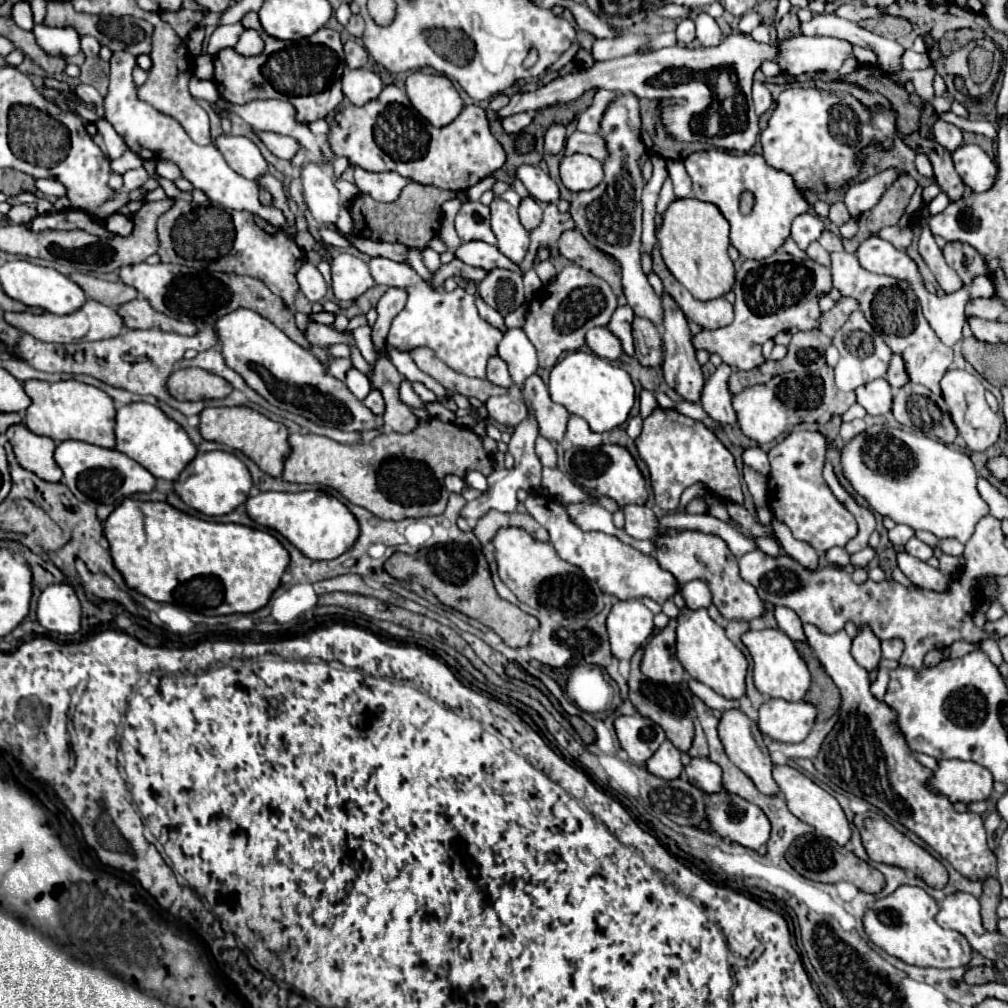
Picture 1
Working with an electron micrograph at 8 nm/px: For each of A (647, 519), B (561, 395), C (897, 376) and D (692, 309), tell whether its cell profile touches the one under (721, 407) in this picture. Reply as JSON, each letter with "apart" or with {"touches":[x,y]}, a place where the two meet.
{"A":"apart","B":"apart","C":"apart","D":"apart"}

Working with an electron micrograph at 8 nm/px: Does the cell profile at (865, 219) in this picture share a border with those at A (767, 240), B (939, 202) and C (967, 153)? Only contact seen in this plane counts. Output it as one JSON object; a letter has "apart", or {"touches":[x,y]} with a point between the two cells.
{"A":"apart","B":"apart","C":"apart"}

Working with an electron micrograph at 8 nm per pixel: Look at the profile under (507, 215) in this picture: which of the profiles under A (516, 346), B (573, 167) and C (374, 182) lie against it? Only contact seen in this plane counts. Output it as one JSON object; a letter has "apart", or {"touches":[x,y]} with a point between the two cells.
{"A":"apart","B":"apart","C":"apart"}

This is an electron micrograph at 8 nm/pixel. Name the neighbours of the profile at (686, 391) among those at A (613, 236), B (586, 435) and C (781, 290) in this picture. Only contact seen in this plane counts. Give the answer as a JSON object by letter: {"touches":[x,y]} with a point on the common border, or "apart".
{"A":{"touches":[663,311]},"B":"apart","C":{"touches":[692,343]}}

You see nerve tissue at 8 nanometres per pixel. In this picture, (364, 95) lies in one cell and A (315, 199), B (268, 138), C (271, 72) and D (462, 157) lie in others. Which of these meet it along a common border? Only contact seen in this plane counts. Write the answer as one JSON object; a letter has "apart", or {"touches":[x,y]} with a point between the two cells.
{"A":"apart","B":"apart","C":{"touches":[341,82]},"D":{"touches":[368,101]}}

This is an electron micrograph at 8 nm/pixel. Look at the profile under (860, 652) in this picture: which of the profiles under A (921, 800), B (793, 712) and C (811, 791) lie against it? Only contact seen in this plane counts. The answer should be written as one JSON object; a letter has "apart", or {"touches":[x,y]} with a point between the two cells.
{"A":{"touches":[857,661]},"B":"apart","C":"apart"}

